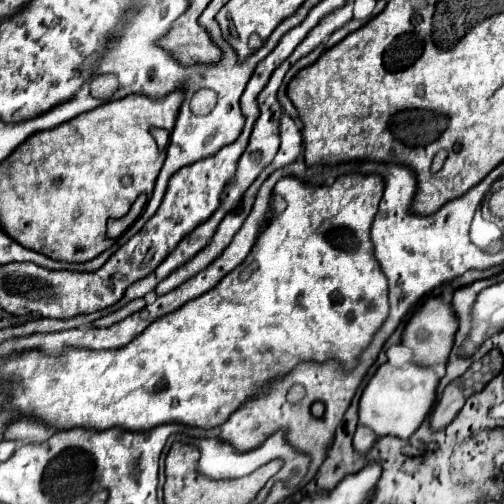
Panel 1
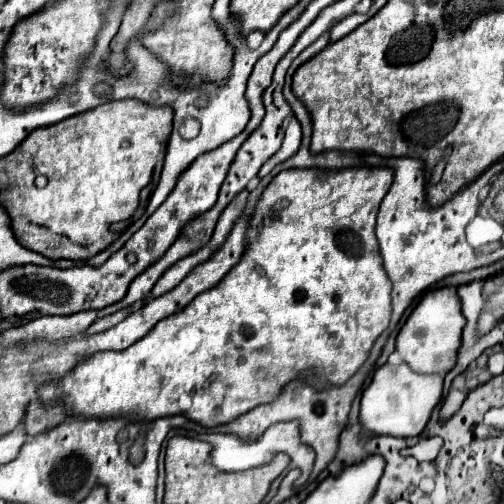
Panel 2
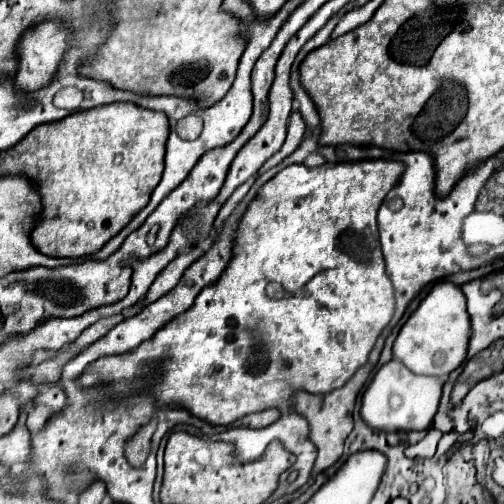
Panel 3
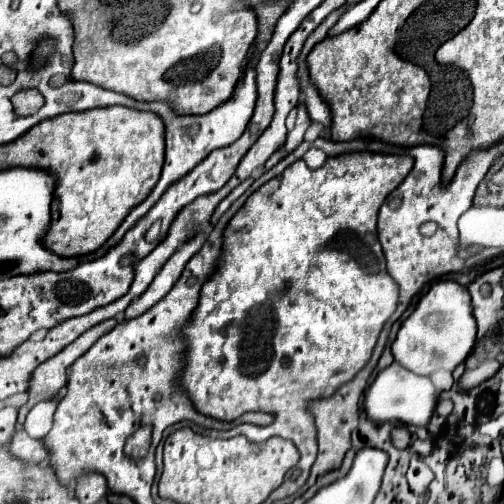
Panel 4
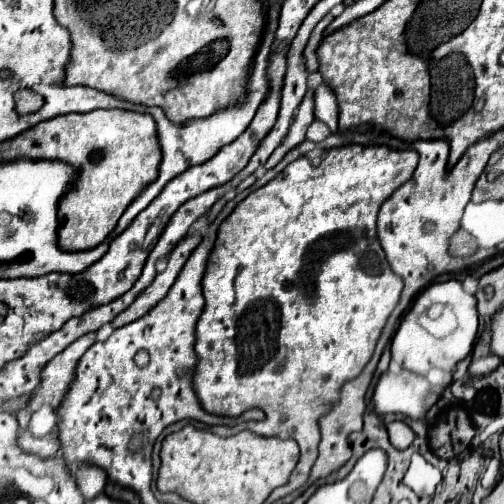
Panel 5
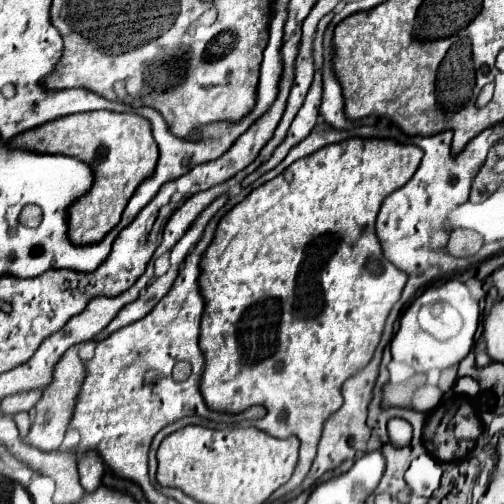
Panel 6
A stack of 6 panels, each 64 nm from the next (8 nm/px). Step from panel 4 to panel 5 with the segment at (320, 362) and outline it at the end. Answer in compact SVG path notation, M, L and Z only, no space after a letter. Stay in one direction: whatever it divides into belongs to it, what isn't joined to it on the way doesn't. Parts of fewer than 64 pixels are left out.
M348 144L342 148L330 148L322 152L322 162L314 166L310 160L300 158L286 166L284 172L280 172L274 180L270 180L266 186L254 190L248 194L234 212L220 224L218 238L214 244L214 250L210 252L206 272L202 278L202 292L206 298L204 312L196 326L196 354L198 354L198 366L194 374L194 390L200 398L200 404L206 412L218 414L218 416L240 416L242 412L250 408L262 408L268 418L274 418L274 434L278 438L294 438L300 446L300 476L292 476L286 486L280 486L280 492L272 492L270 500L276 502L278 498L284 498L286 494L294 492L296 488L304 486L310 474L312 464L318 456L318 442L320 442L320 428L318 420L340 400L340 388L344 382L356 378L362 368L372 358L374 346L382 334L382 328L398 304L400 292L404 282L400 276L396 276L386 262L386 256L380 248L378 236L376 236L376 216L382 206L382 202L404 182L410 180L418 166L418 152L414 150L392 150L388 146L360 146L360 144Z

